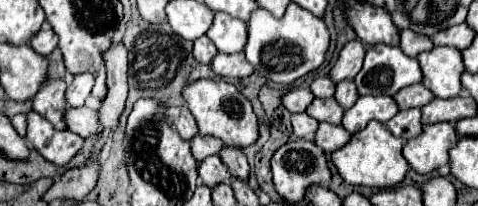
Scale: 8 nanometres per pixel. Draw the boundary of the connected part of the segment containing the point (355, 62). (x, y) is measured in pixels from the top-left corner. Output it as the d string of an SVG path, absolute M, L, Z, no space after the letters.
M354 39L354 41L346 43L344 49L340 51L340 57L338 57L336 65L330 71L330 79L334 83L340 83L344 79L354 79L356 73L362 69L364 53L366 53L366 47L364 47L362 41Z

